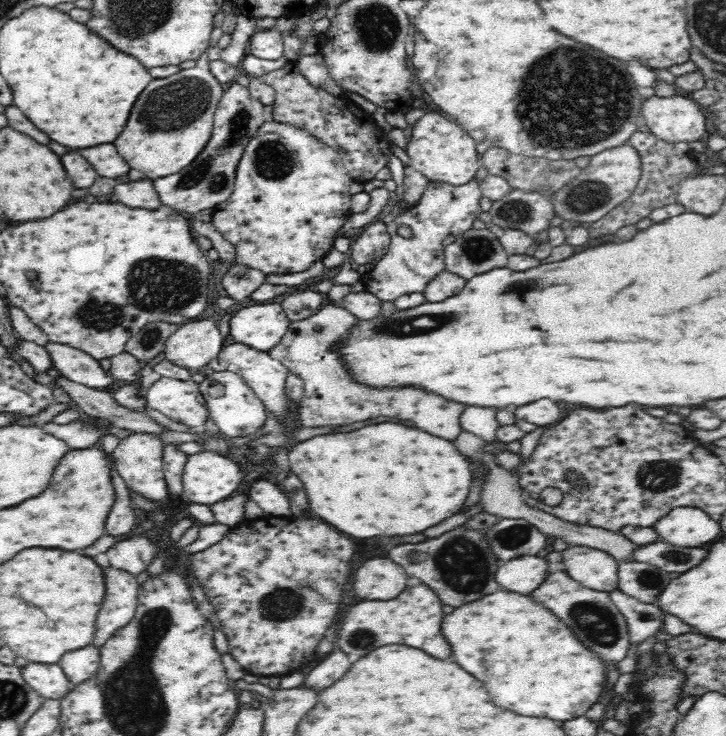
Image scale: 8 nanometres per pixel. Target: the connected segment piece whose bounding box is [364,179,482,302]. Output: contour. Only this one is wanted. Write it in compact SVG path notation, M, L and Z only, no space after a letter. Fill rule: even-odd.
M476 179L462 186L430 180L421 200L387 224L391 240L388 252L365 275L364 282L368 292L381 301L388 302L404 295L423 293L436 274L445 269L444 240L448 236L460 236L473 228L474 220L482 213L479 206L481 198L481 188ZM401 225L410 227L410 238L398 235L397 229Z

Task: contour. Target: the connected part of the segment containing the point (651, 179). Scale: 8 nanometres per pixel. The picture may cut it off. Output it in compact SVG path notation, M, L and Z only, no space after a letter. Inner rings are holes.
M636 131L632 133L627 144L632 146L641 158L641 177L634 192L617 208L610 210L601 220L587 224L587 230L592 238L600 238L606 234L614 234L620 228L636 225L638 221L649 217L652 210L676 203L676 193L679 184L686 178L703 174L703 168L694 159L695 151L688 143L671 143L660 140L650 131Z

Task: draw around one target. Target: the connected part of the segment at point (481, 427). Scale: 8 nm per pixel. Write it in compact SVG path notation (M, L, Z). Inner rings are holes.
M468 406L462 416L460 416L460 424L462 430L472 432L485 440L485 442L496 442L496 429L500 426L494 418L498 410L496 408L482 408L480 406Z

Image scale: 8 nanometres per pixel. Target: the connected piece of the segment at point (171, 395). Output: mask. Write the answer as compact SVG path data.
M160 377L148 388L145 399L150 408L193 429L203 429L208 420L209 410L199 391L198 379L183 381Z

